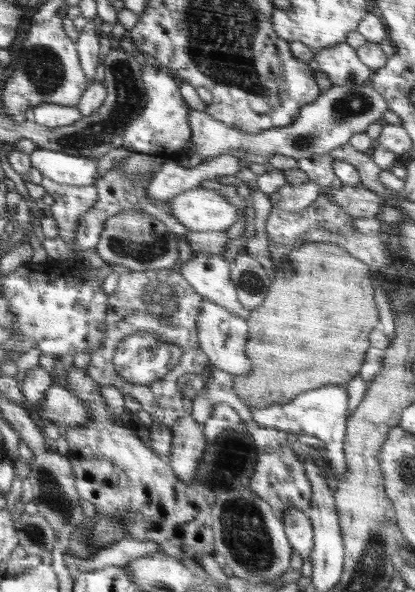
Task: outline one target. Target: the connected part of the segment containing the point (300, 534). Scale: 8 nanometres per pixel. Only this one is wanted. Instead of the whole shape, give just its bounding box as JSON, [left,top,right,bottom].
[282,507,314,559]

